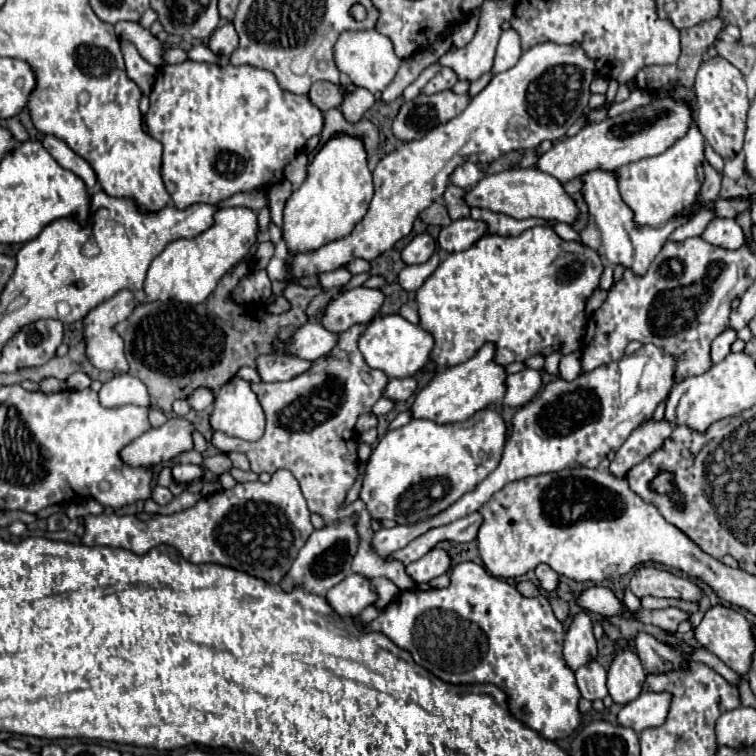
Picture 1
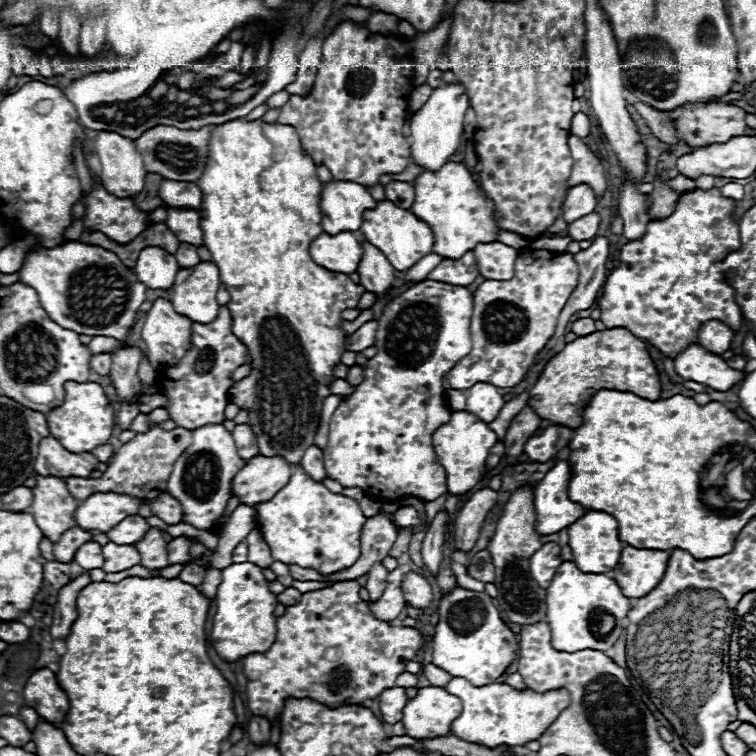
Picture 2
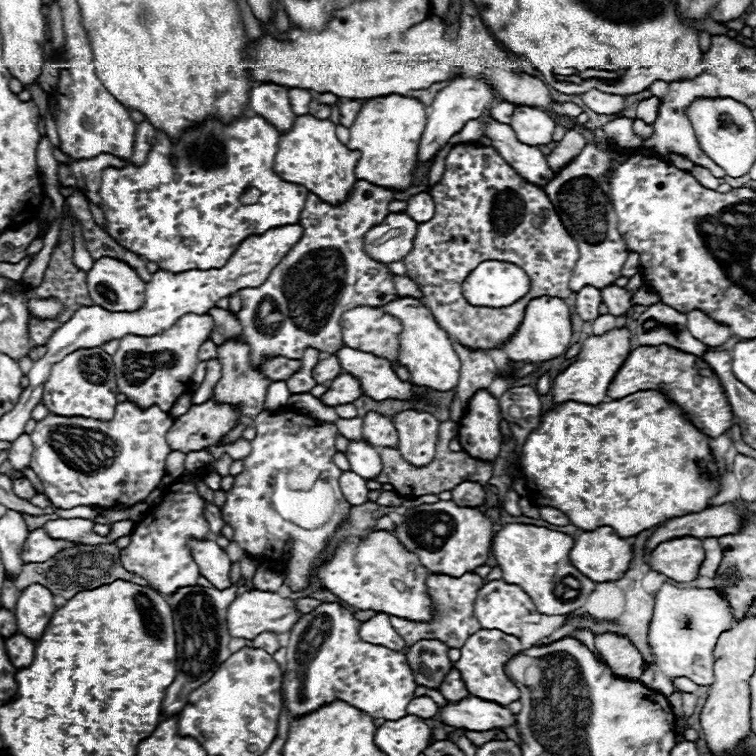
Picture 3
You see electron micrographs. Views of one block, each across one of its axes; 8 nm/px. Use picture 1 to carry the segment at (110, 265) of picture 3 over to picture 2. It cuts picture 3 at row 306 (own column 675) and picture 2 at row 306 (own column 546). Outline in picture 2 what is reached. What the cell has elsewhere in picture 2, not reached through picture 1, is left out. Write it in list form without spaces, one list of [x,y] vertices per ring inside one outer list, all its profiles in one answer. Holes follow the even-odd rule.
[[[156,298],[142,326],[142,340],[146,342],[150,364],[156,370],[160,366],[174,366],[190,348],[190,336],[192,320],[178,314],[170,300]]]

